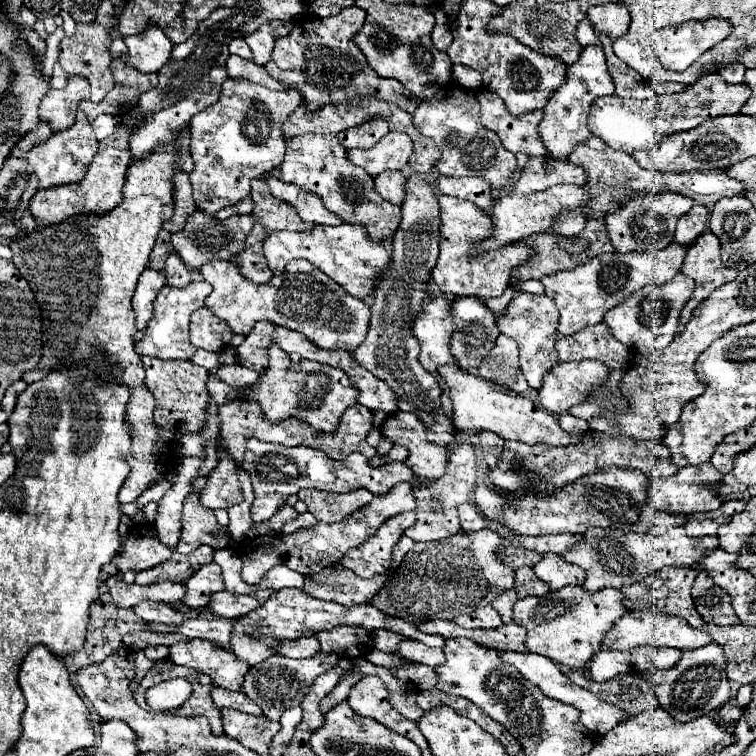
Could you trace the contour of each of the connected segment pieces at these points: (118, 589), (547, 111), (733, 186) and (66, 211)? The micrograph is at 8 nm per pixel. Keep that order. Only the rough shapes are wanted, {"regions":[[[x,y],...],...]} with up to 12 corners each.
{"regions":[[[120,577],[106,581],[112,601],[130,609],[150,599],[148,585],[126,585]],[[602,47],[582,51],[544,107],[550,159],[590,139],[592,101],[614,95]],[[724,171],[668,173],[668,191],[700,205],[744,195]],[[128,123],[100,141],[80,183],[38,191],[38,225],[104,215],[132,163]]]}

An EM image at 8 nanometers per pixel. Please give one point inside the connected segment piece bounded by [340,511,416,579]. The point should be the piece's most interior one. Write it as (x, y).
(372, 557)

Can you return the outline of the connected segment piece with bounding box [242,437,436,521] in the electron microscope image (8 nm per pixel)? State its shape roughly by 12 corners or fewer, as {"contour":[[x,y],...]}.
{"contour":[[248,439],[254,521],[300,489],[382,497],[398,483],[430,487],[404,463],[334,463],[310,447]]}

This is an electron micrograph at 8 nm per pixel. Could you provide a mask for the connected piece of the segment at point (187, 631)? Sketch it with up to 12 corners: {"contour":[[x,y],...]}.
{"contour":[[234,619],[150,623],[152,631],[230,643]]}

